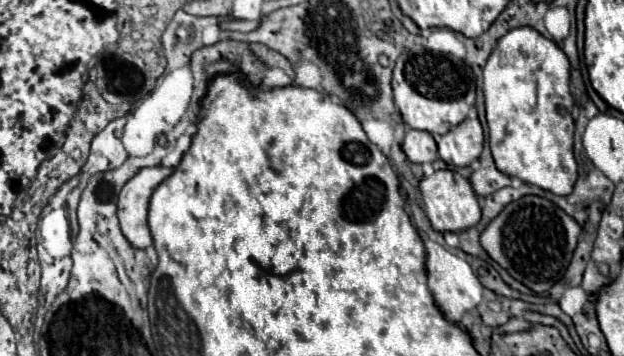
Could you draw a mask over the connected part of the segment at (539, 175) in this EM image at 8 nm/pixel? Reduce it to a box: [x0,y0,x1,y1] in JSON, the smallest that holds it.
[483,27,577,195]

